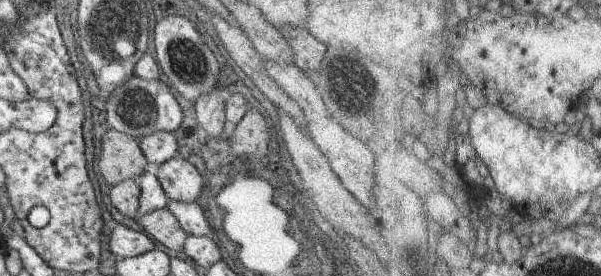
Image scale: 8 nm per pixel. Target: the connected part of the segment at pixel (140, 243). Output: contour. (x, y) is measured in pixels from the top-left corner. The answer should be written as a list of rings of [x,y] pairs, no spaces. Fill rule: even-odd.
[[[117,223],[111,232],[109,244],[111,252],[118,258],[139,256],[155,250],[155,244],[143,230],[133,230],[121,223]]]

